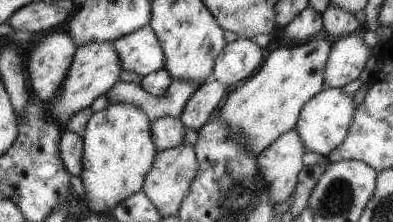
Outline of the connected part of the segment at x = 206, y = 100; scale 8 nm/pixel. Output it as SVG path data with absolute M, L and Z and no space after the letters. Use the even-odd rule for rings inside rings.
M220 80L208 81L199 86L183 107L182 115L179 117L184 127L199 130L224 101L226 93L228 86Z

